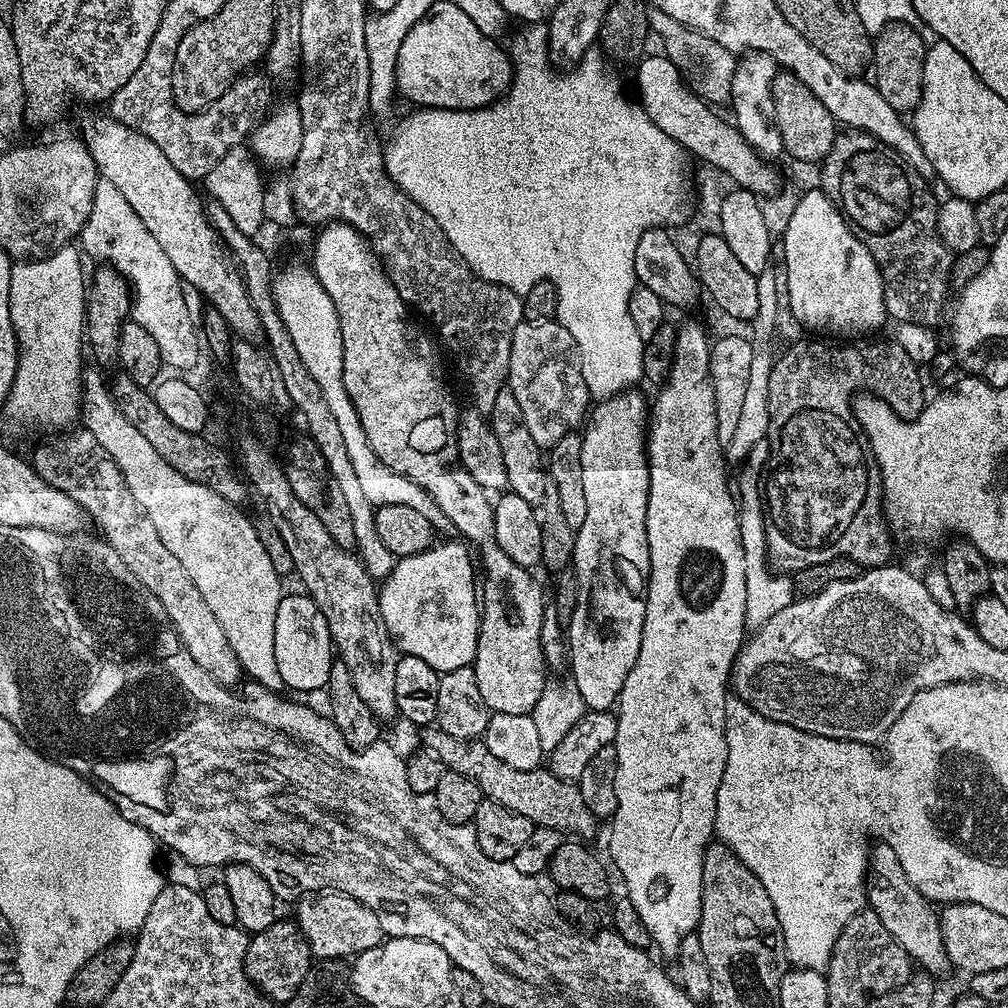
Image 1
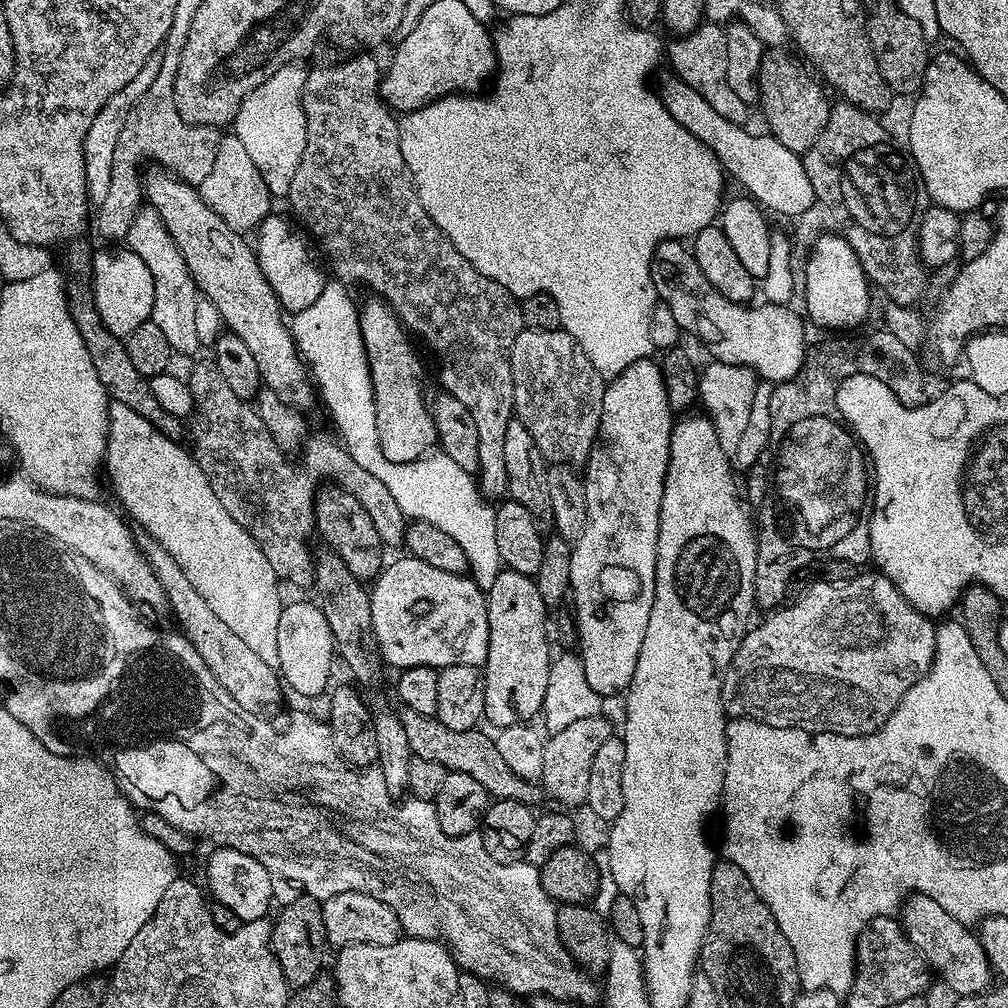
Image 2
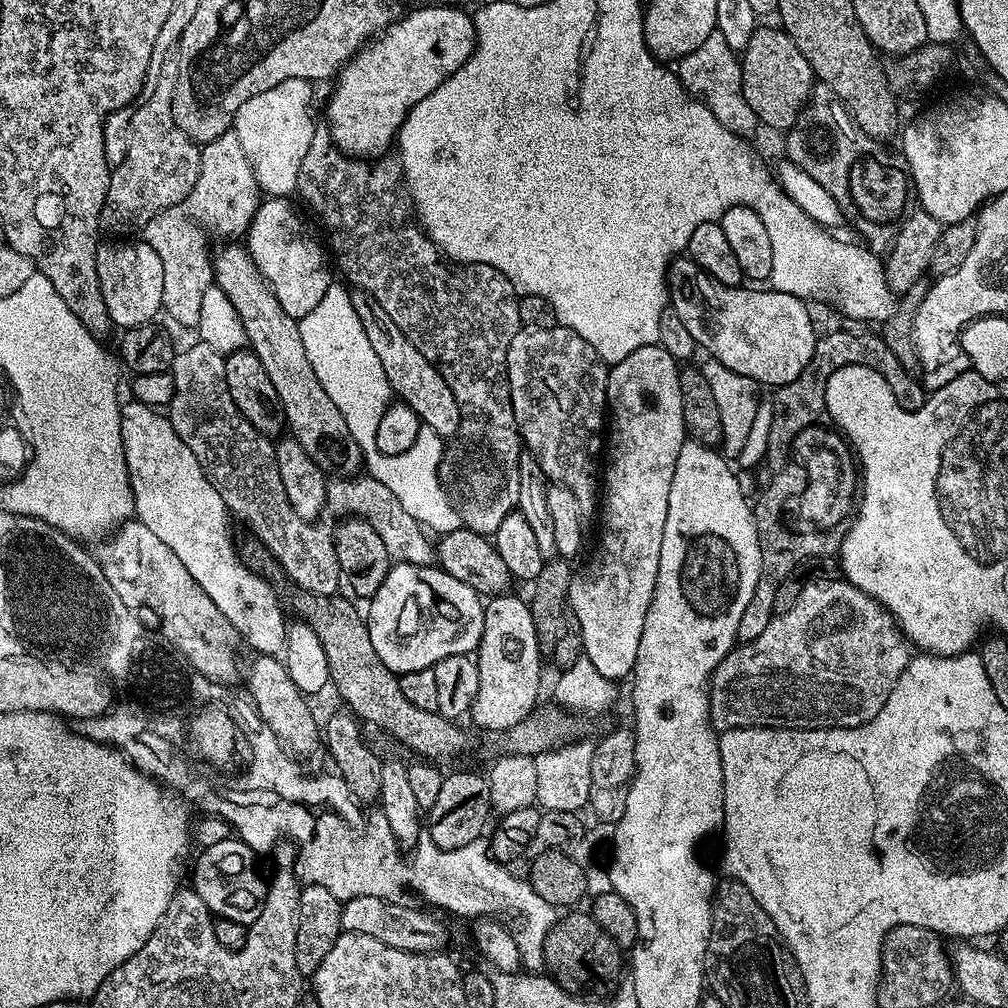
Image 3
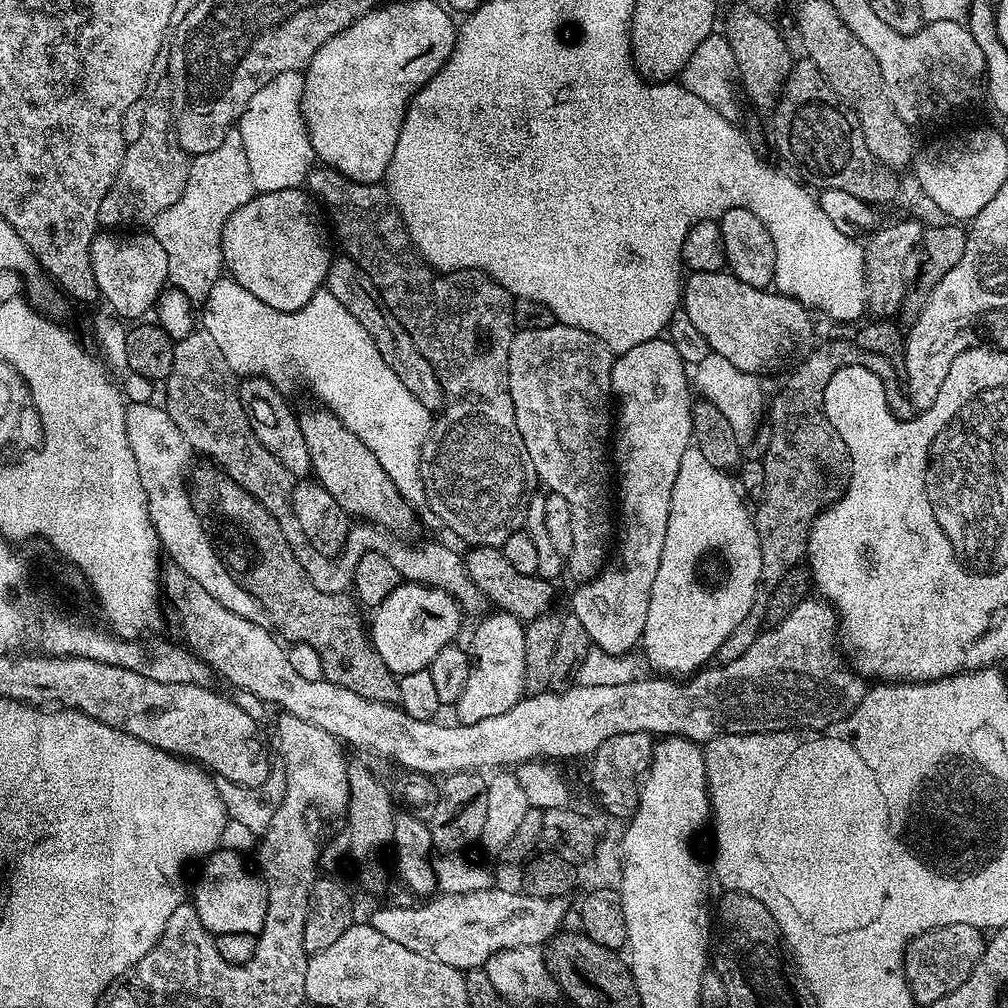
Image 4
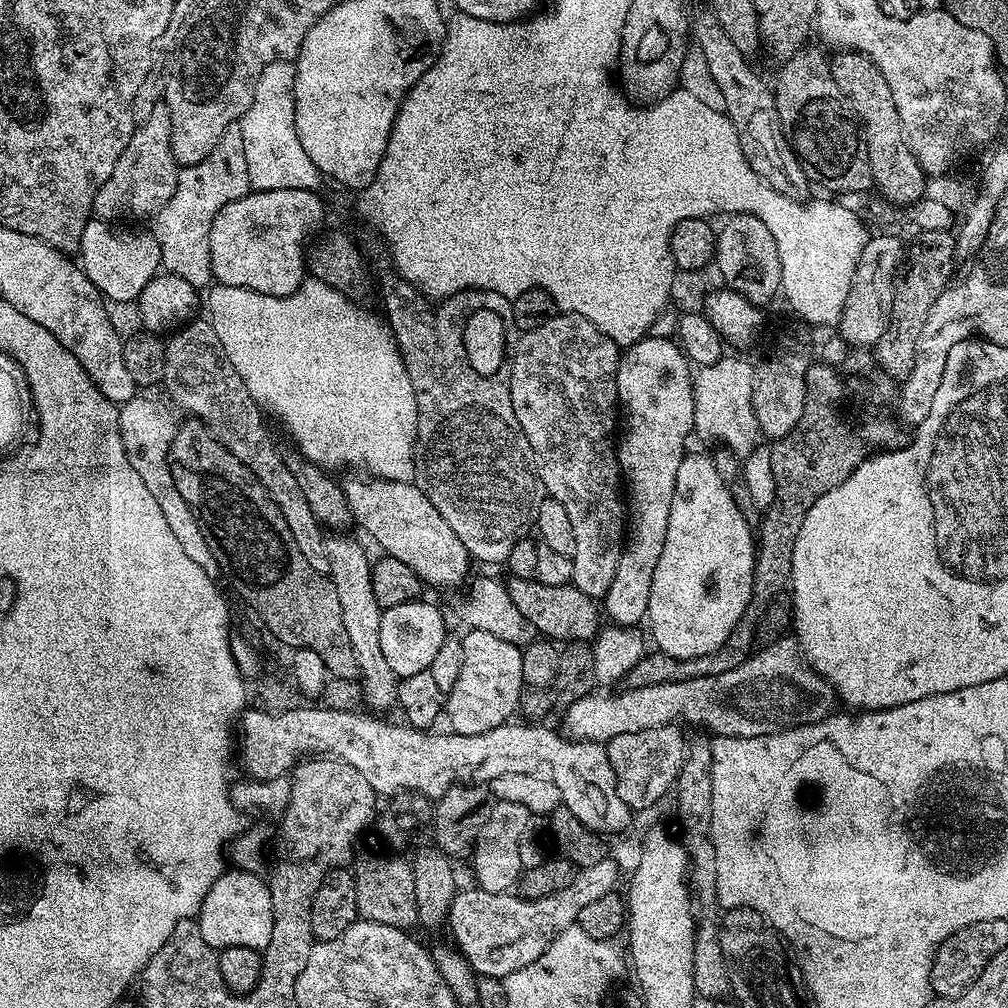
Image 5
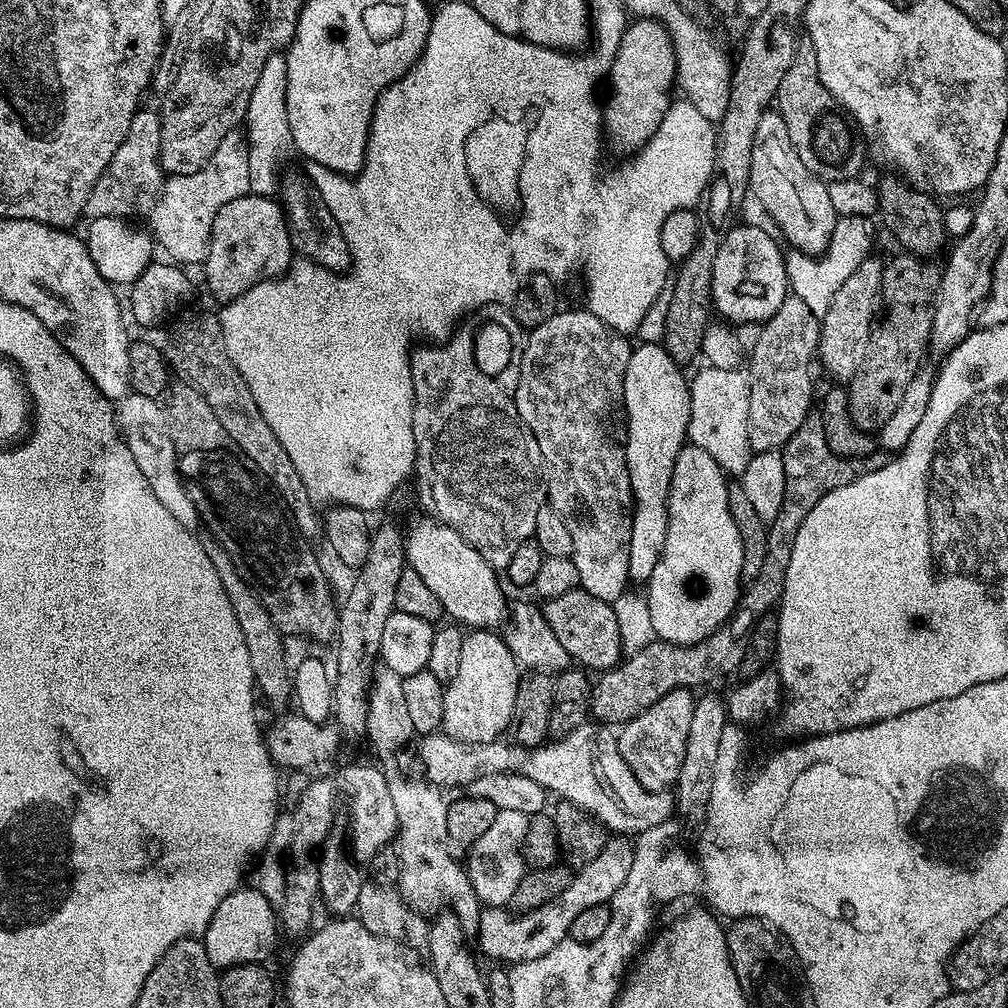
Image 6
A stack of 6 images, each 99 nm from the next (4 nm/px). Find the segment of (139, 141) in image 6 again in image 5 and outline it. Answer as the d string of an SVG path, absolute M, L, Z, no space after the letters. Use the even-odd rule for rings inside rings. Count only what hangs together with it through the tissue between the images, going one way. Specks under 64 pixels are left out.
M157 102L148 112L148 117L139 121L136 133L130 138L126 150L122 150L122 158L118 158L118 166L114 166L114 174L98 190L98 198L94 198L92 211L95 219L113 222L128 222L133 216L136 220L155 218L162 206L170 202L176 189L176 173L178 165L170 146L170 110L167 104Z

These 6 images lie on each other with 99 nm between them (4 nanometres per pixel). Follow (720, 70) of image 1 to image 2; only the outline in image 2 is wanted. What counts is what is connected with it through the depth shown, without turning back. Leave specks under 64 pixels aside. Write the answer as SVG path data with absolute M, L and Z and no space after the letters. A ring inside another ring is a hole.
M704 22L693 32L673 40L676 41L669 48L667 45L666 48L666 60L672 63L671 71L680 76L682 82L686 82L686 86L698 90L698 94L702 94L702 98L706 98L706 102L710 102L711 108L717 114L722 114L722 118L730 118L730 122L735 124L747 125L750 106L742 102L742 98L738 98L738 94L734 94L734 90L730 90L730 82L726 82L726 34L724 28L718 24Z

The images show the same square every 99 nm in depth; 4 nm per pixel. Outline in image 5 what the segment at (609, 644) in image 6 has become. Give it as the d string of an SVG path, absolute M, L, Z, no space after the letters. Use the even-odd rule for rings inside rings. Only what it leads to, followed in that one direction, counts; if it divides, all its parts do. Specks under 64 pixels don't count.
M512 576L509 581L506 587L510 594L510 602L518 606L522 618L526 618L526 622L530 622L530 626L534 626L541 637L553 642L592 642L596 639L602 628L602 608L593 597L582 594L582 590L578 590L571 583L562 586L542 586L542 582L534 578L523 580L517 576Z

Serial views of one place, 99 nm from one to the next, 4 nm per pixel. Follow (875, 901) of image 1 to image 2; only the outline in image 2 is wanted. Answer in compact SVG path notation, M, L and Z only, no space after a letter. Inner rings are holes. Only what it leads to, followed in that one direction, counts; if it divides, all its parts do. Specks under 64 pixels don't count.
M912 894L905 899L898 919L908 940L920 951L929 969L936 972L946 986L950 986L958 996L973 996L987 992L994 980L994 973L988 963L979 935L969 925L964 924L954 914L942 910L938 902L929 896Z

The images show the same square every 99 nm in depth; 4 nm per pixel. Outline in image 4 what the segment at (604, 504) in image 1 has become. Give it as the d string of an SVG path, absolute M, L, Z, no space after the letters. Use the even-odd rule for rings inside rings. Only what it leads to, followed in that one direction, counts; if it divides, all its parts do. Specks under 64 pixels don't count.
M657 338L650 342L638 342L631 350L619 353L612 361L612 394L618 411L614 416L614 439L610 444L610 456L614 461L614 472L618 480L618 539L614 544L614 559L594 577L593 580L581 583L580 588L572 596L571 615L586 626L586 634L590 634L593 645L600 647L606 654L622 656L631 653L632 647L639 645L644 638L644 627L646 626L646 610L650 610L650 590L654 586L654 574L658 574L658 566L662 562L662 546L666 542L666 526L670 522L670 502L674 494L674 482L678 478L678 465L682 463L682 454L693 443L692 436L692 406L694 403L694 392L690 387L690 372L684 360L674 350L674 346L667 338Z

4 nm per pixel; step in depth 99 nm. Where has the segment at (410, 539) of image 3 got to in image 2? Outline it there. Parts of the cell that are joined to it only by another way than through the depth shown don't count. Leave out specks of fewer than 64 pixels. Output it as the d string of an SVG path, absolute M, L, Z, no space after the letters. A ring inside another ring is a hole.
M309 439L307 441L306 451L303 453L303 456L305 455L304 464L302 463L303 472L307 476L314 477L317 482L338 482L340 487L347 488L348 491L355 494L358 502L362 502L366 514L370 514L380 535L380 541L389 549L396 547L399 549L404 542L406 527L403 510L398 506L398 502L394 502L390 490L386 490L386 486L382 486L382 482L378 482L378 478L374 478L374 474L370 474L368 470L362 470L362 466L358 466L358 462L354 462L348 449L337 443L335 439L333 440Z

